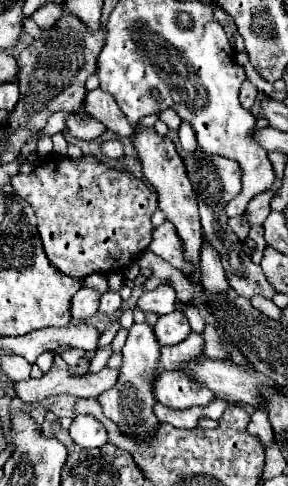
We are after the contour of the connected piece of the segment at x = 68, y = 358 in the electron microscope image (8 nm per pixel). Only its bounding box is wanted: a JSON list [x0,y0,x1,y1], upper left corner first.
[61,350,85,376]

